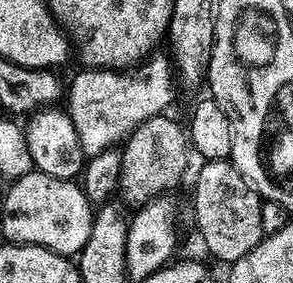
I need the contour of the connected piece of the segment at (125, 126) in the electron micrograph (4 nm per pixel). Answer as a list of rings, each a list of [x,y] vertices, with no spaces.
[[[158,54],[150,59],[152,62],[144,70],[143,78],[130,78],[130,73],[127,72],[83,68],[72,80],[71,87],[68,90],[66,87],[65,109],[73,120],[73,128],[77,128],[77,140],[79,147],[83,149],[84,159],[110,149],[118,137],[121,140],[126,139],[145,120],[168,109],[166,106],[171,102],[173,70],[169,65],[168,55]]]

